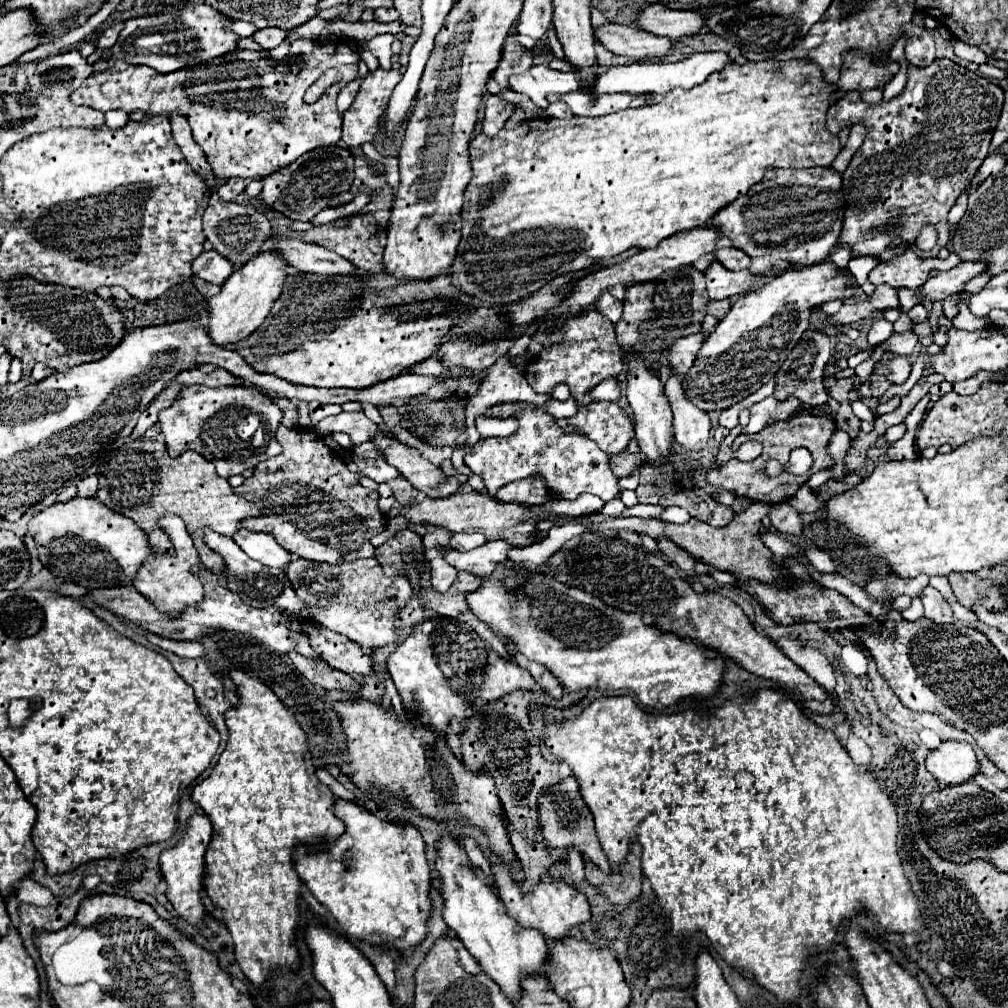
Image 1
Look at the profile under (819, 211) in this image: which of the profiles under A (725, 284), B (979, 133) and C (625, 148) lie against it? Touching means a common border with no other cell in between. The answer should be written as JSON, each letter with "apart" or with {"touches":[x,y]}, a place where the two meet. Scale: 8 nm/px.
{"A":{"touches":[757,275]},"B":{"touches":[844,206]},"C":{"touches":[762,180]}}

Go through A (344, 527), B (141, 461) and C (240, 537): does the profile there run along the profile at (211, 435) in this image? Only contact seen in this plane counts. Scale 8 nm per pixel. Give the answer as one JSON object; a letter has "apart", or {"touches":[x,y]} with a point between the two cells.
{"A":{"touches":[273,455]},"B":{"touches":[199,454]},"C":"apart"}

